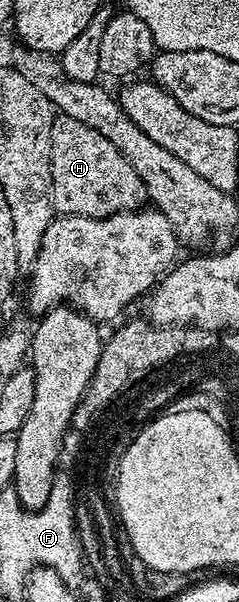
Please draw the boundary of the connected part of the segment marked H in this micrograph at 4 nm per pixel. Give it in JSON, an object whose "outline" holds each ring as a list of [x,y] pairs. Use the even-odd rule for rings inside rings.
{"outline":[[[58,114],[52,124],[52,188],[54,189],[54,209],[62,216],[75,214],[85,218],[107,218],[113,214],[122,214],[126,210],[139,209],[147,201],[146,185],[142,183],[140,176],[132,168],[132,164],[128,164],[128,160],[124,160],[121,152],[107,138],[100,136],[100,132],[88,128],[88,124],[80,124],[80,120],[72,120],[72,116],[64,116],[63,114]]]}

